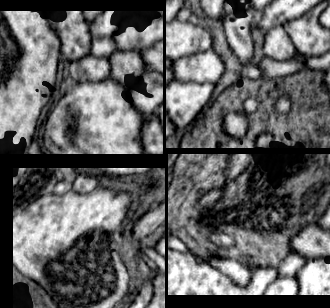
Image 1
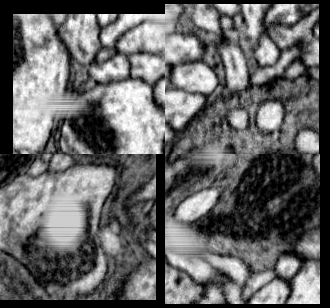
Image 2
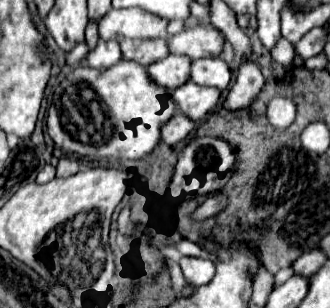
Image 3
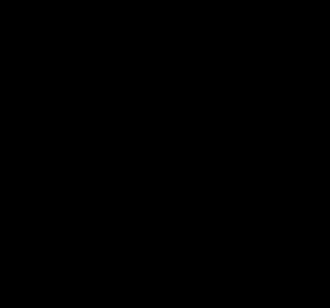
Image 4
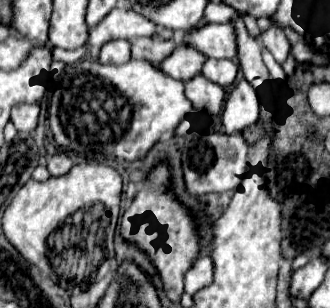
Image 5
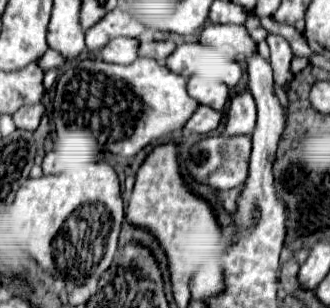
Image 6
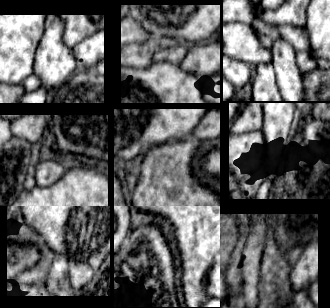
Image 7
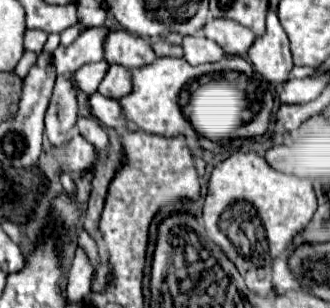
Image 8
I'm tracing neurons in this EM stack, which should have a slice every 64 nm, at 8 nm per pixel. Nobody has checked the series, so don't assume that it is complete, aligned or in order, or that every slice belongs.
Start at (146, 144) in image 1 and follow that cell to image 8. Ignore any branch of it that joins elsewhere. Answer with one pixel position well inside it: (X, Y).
(109, 113)

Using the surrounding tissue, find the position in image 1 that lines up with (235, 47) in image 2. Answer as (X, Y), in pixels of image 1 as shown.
(246, 36)

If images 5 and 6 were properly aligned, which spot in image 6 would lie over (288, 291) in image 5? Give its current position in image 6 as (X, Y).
(288, 291)

